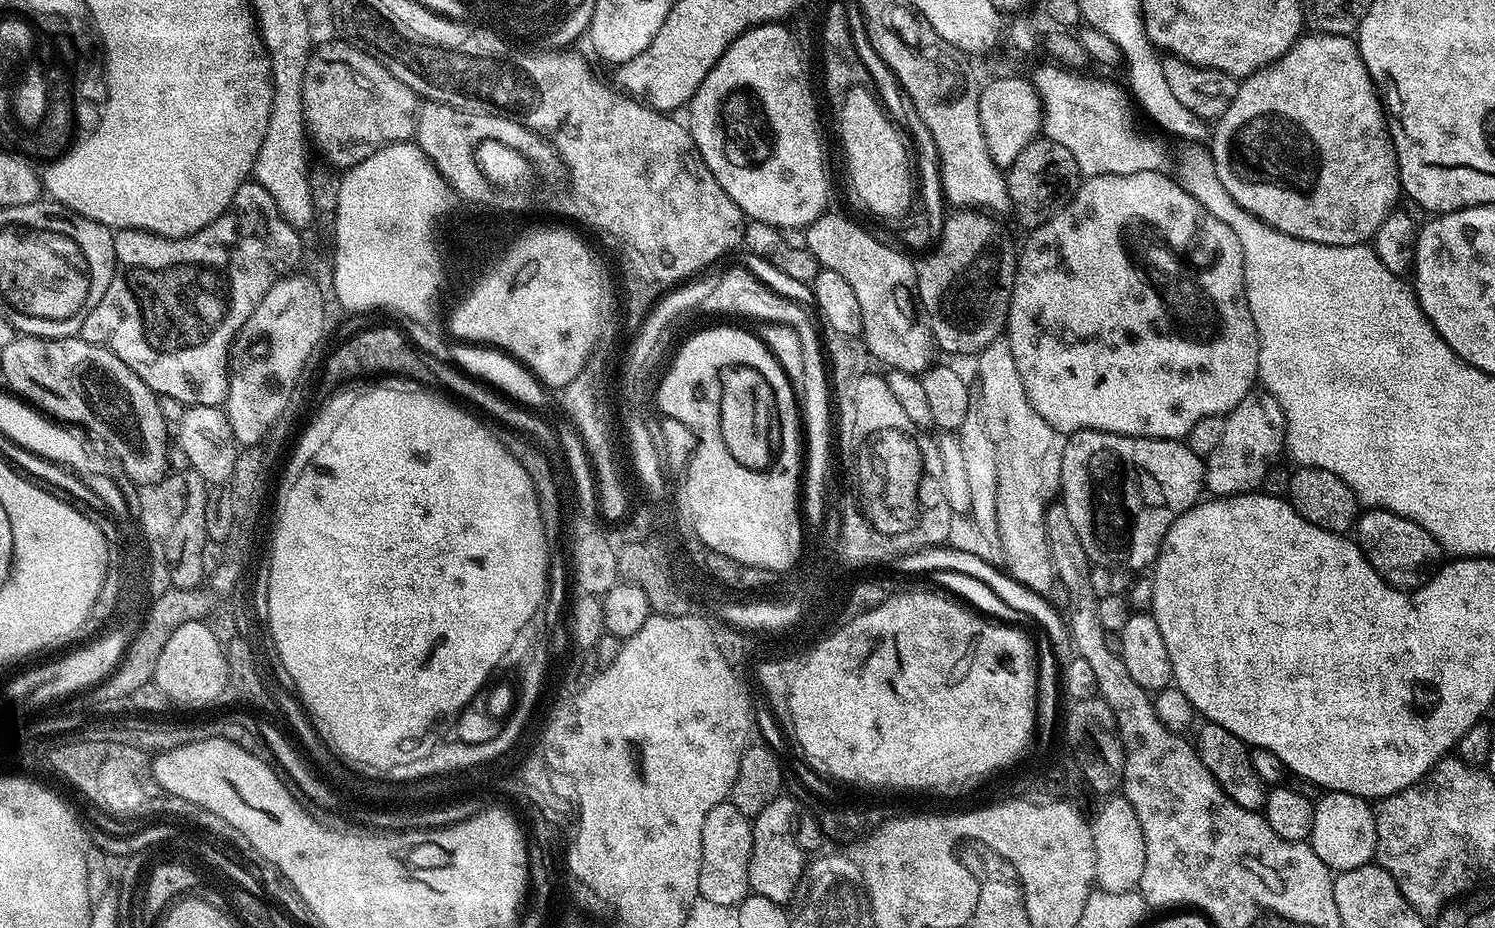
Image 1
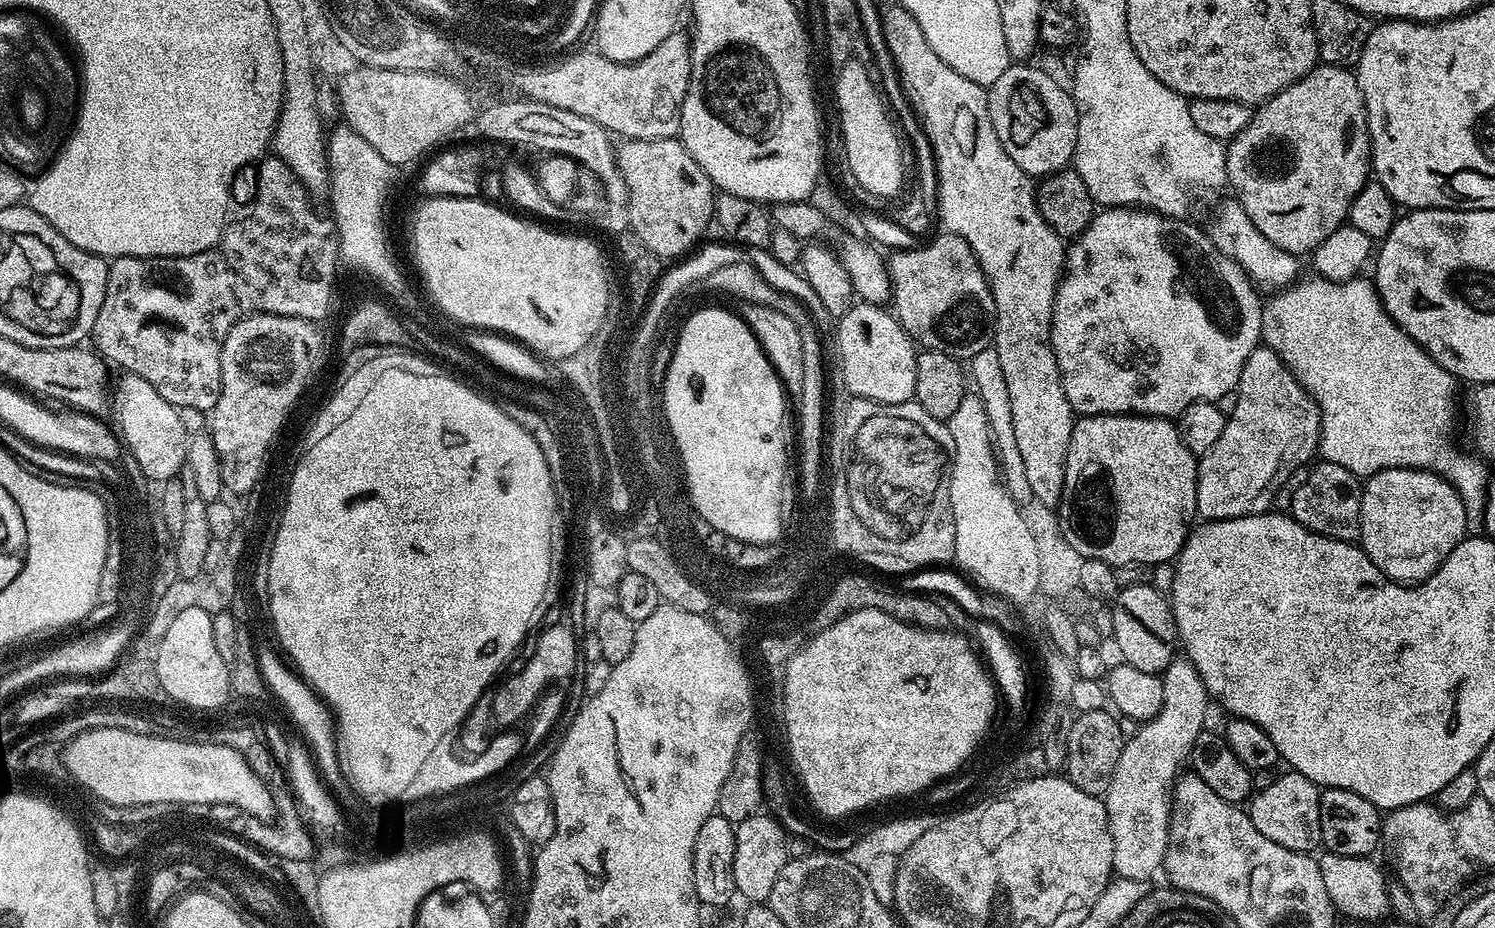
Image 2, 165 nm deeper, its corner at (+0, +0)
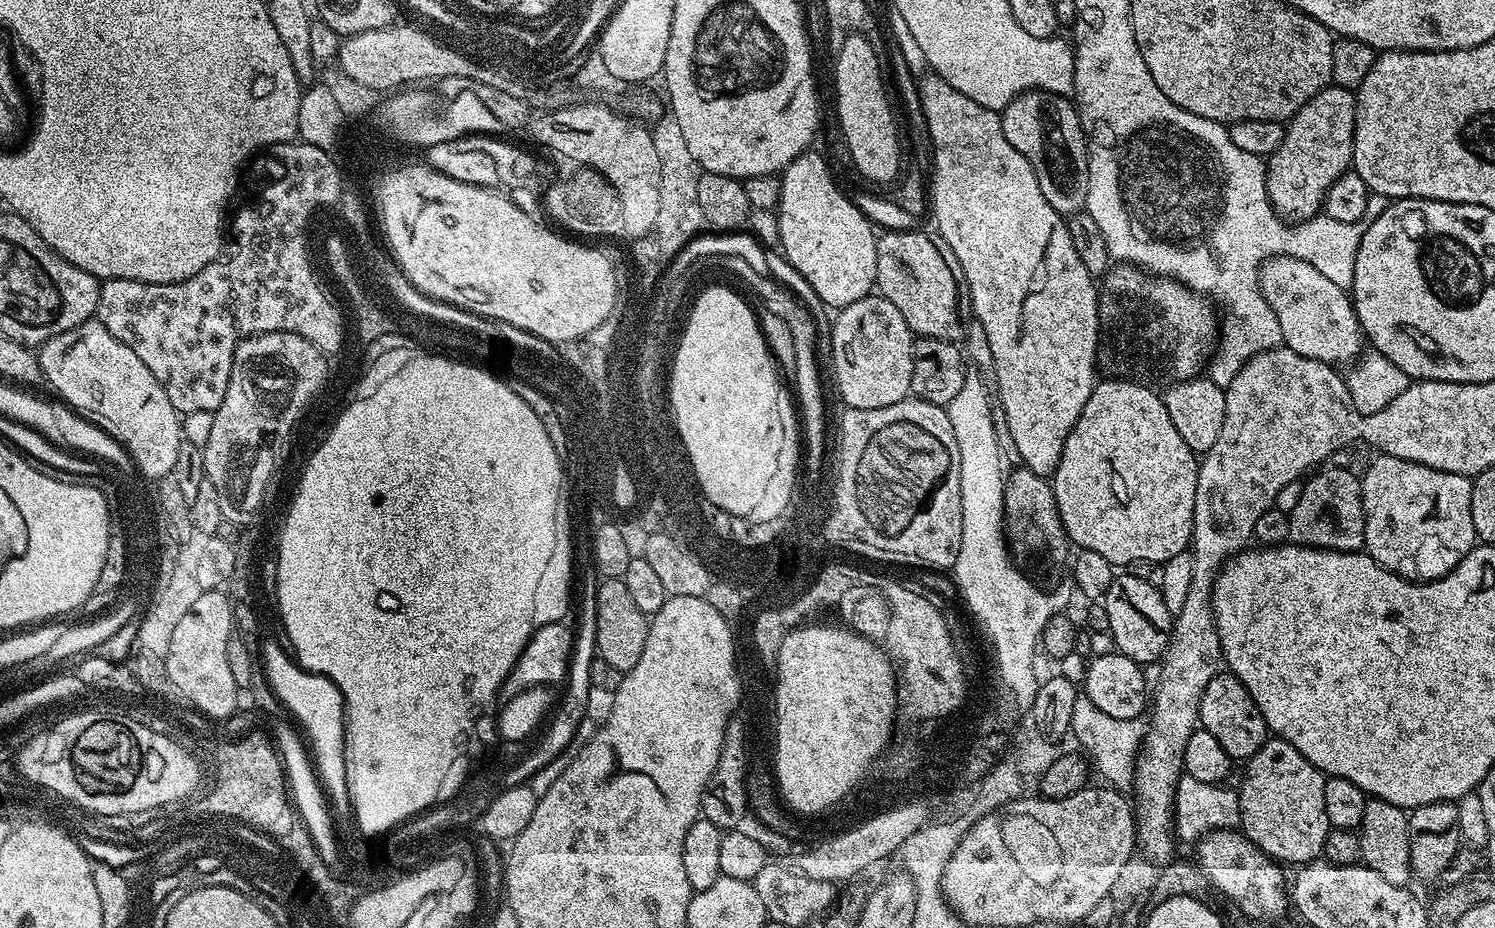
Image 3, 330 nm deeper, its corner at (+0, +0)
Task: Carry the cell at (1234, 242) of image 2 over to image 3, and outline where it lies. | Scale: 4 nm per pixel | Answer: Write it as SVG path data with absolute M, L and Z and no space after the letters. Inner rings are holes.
M1272 256L1260 265L1260 292L1274 310L1285 347L1330 365L1353 363L1363 351L1364 335L1347 289L1335 285L1314 266L1289 256Z

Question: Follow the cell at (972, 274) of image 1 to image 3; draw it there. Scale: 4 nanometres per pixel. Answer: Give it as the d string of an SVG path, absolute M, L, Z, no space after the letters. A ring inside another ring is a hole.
M883 232L876 237L875 287L879 295L885 296L894 306L898 306L898 314L906 318L906 326L917 337L938 338L960 342L965 339L968 325L974 320L972 315L972 299L966 282L966 274L962 274L962 265L954 255L954 250L938 234L928 232Z

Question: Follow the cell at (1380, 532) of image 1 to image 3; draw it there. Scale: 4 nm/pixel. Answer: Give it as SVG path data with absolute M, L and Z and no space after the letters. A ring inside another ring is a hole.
M1377 455L1377 460L1369 466L1365 472L1362 472L1360 489L1362 490L1362 498L1364 499L1364 548L1369 556L1373 556L1382 567L1388 568L1391 572L1395 572L1398 576L1403 576L1406 580L1413 582L1427 582L1430 580L1438 580L1441 576L1452 572L1458 566L1458 562L1462 562L1462 558L1466 558L1466 554L1470 549L1477 547L1478 537L1474 530L1474 518L1472 517L1472 480L1466 476L1458 474L1450 474L1442 470L1434 470L1425 464L1418 462L1410 462L1402 458L1394 458L1393 456Z

